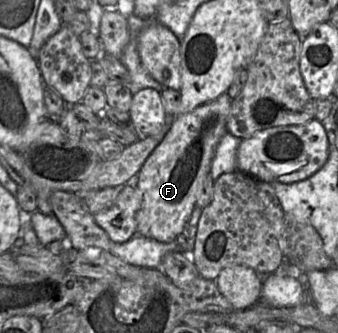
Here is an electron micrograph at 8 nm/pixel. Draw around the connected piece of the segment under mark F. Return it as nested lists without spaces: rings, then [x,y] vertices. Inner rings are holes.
[[[223,94],[215,100],[175,118],[163,140],[146,159],[134,179],[134,185],[142,193],[142,204],[137,214],[137,235],[169,243],[175,241],[188,224],[191,214],[197,206],[199,190],[206,177],[210,175],[216,147],[222,137],[228,133],[227,118],[231,104],[232,98],[228,94]]]

